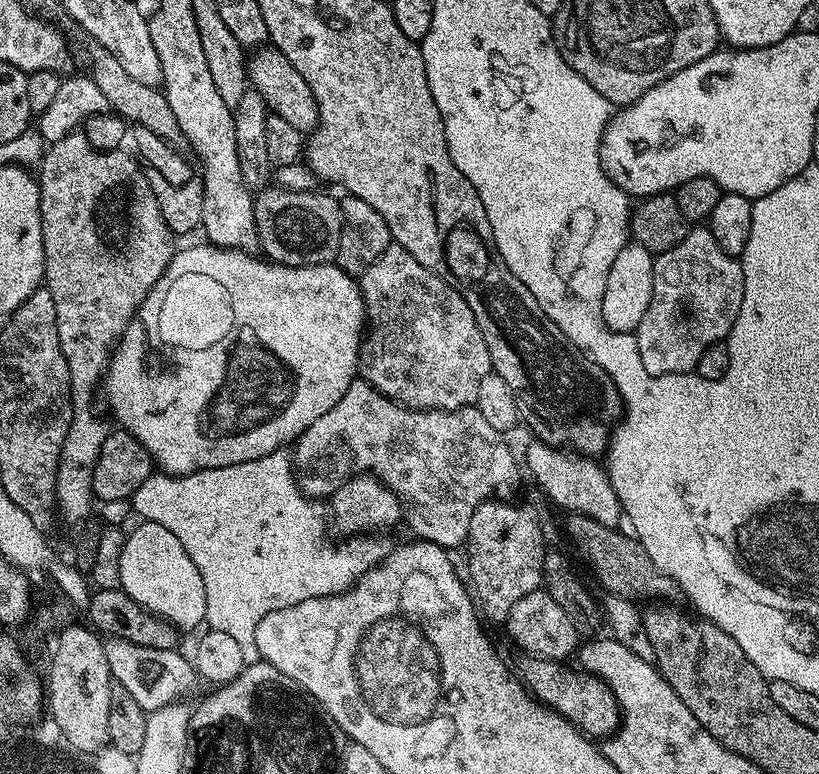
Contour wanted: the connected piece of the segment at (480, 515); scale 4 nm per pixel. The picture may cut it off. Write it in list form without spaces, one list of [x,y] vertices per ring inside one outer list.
[[[489,498],[474,510],[468,527],[468,576],[470,581],[470,592],[478,605],[478,612],[485,621],[505,621],[518,598],[537,591],[544,579],[544,532],[540,529],[540,520],[532,508],[524,504],[503,504],[503,499]]]

